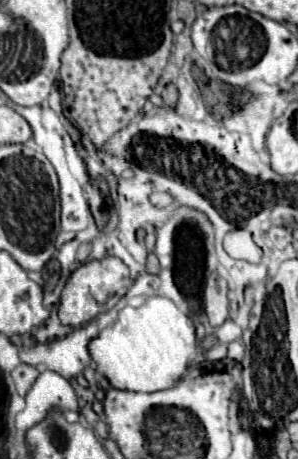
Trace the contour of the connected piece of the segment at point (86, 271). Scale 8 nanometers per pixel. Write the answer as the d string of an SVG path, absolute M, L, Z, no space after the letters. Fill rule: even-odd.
M107 254L99 260L91 260L87 264L81 264L75 272L69 274L61 298L57 302L57 316L61 320L61 324L77 328L83 326L85 322L97 318L99 314L111 310L121 296L127 292L127 288L131 286L131 278L129 278L129 268L123 264L123 260Z

